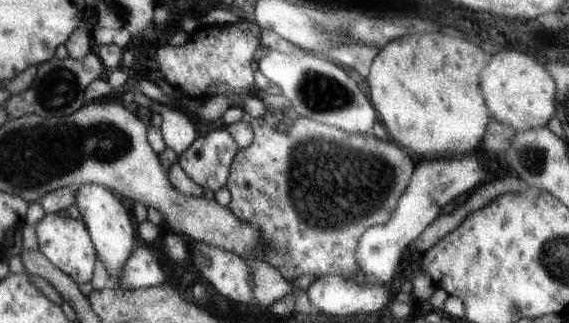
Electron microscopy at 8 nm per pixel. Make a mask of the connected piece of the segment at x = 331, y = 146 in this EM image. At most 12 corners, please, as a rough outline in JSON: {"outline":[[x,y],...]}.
{"outline":[[304,116],[251,119],[227,209],[291,283],[358,280],[414,165]]}

